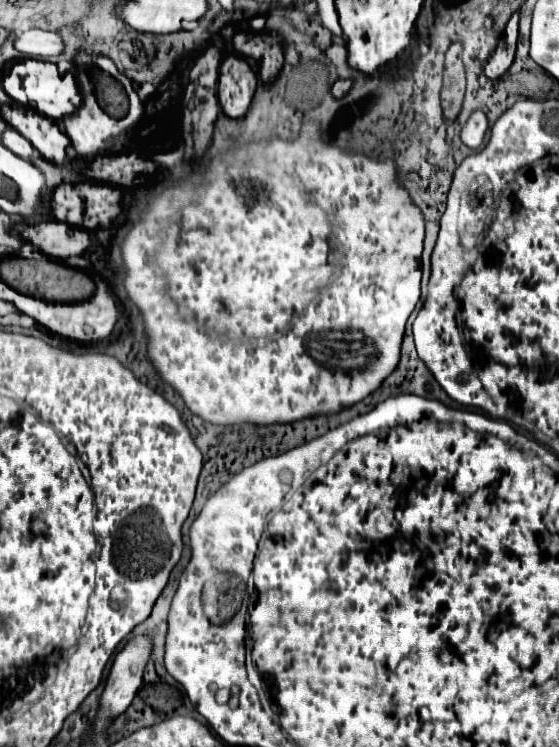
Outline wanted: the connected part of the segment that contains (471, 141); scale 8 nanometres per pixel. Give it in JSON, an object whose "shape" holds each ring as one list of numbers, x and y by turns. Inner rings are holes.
{"shape":[[474,112,470,116,470,120,466,122,466,126,462,128,462,142,468,146,468,148,480,148,482,142,484,142,484,136,488,132,488,118,484,112]]}

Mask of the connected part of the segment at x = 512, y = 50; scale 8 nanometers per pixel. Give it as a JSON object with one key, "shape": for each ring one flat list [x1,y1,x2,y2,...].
{"shape":[[518,12,508,20,504,38,500,40,498,48,494,50,488,64,484,66,484,72,490,80,500,80,512,66,516,54,516,38,518,38]]}

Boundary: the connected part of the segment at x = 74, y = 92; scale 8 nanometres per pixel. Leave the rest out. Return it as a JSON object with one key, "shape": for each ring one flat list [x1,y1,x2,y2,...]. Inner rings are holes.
{"shape":[[26,58,22,62,16,62,4,74,4,90,18,104,28,106,28,108,36,108,38,112,42,112,44,116,48,116,52,120,64,120,66,116,76,114,76,110,82,104,80,88,76,84,74,74,70,74,70,72,60,74,56,64,44,62,44,60,34,60,34,58]]}

